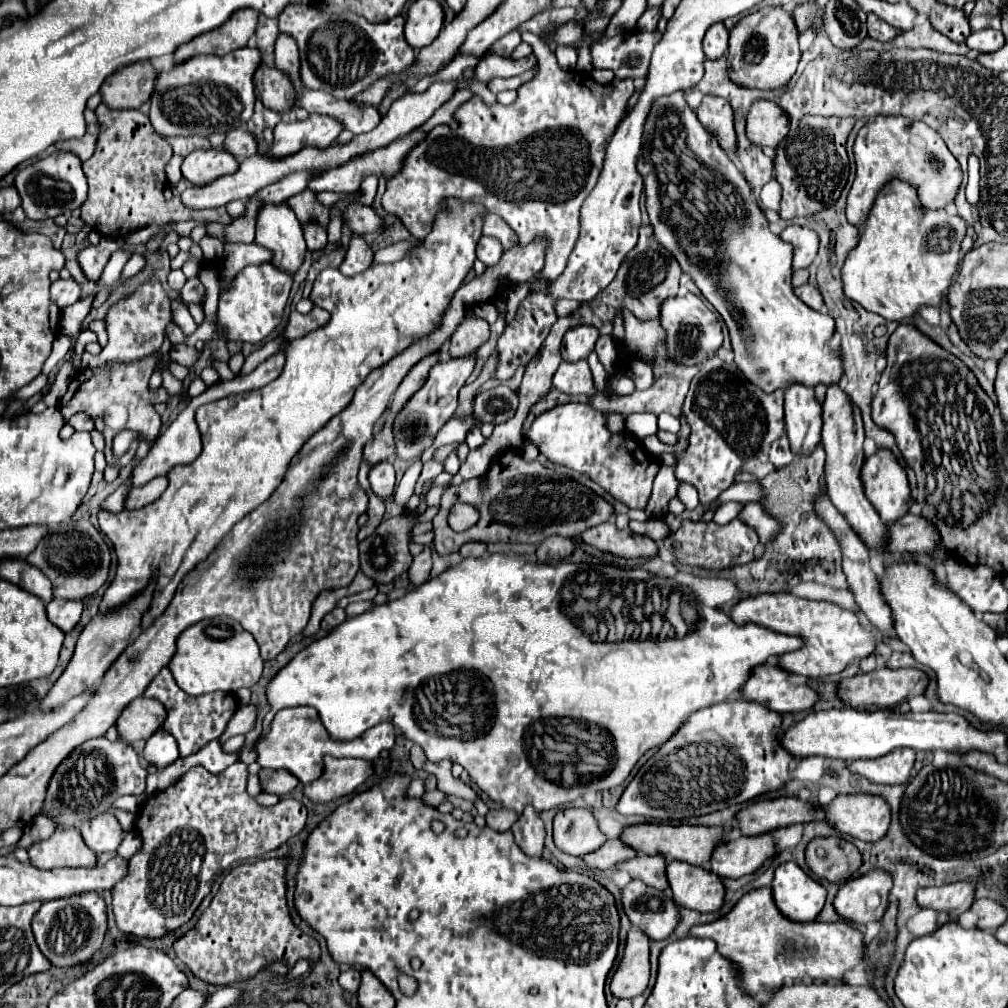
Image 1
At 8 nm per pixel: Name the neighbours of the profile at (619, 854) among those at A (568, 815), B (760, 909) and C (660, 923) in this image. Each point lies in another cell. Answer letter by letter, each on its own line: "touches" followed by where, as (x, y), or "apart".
A: touches (595, 850)
B: apart
C: apart

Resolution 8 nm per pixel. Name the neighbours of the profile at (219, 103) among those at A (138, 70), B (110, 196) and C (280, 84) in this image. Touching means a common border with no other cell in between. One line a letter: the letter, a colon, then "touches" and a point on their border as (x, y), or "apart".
A: touches (153, 87)
B: touches (153, 128)
C: touches (252, 80)

